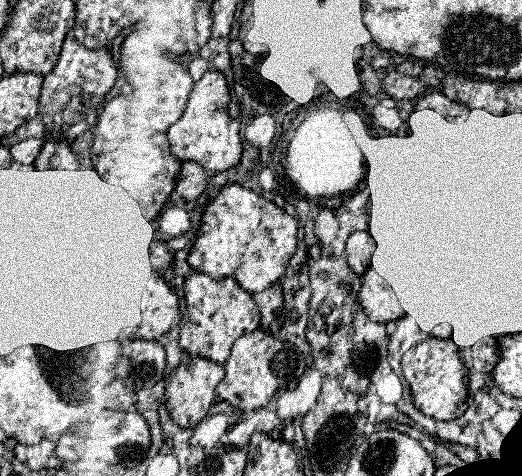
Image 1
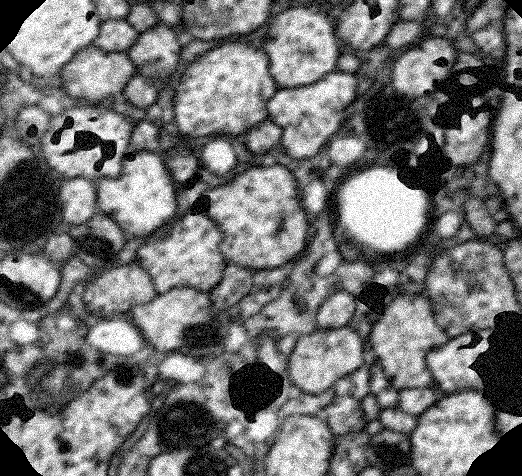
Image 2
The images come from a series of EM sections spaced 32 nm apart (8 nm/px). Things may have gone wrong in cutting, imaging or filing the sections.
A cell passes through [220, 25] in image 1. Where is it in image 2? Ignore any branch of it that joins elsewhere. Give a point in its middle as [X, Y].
[403, 32]

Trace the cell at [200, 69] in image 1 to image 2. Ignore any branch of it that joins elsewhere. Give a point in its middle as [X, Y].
[345, 64]

